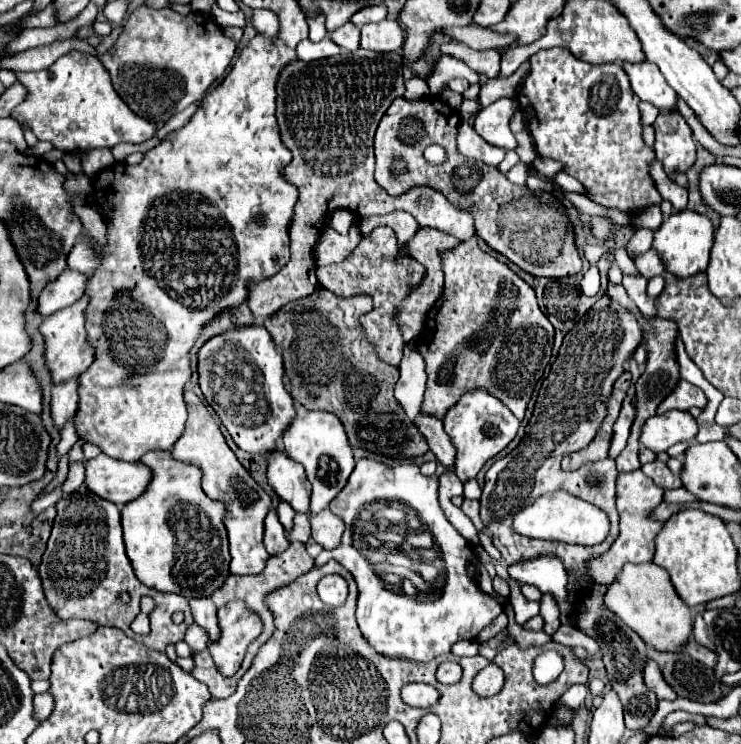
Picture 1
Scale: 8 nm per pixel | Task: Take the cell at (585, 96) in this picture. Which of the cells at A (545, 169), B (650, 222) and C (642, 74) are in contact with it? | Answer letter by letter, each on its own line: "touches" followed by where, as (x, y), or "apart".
A: touches (554, 160)
B: touches (646, 207)
C: touches (630, 83)

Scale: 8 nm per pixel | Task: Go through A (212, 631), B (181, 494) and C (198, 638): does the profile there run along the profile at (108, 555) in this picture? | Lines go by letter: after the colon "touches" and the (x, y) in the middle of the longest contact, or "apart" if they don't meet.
A: touches (191, 610)
B: touches (132, 565)
C: touches (187, 630)

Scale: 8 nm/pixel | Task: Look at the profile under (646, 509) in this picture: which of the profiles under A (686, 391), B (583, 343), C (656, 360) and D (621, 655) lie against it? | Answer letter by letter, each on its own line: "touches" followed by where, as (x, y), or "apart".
A: apart
B: touches (612, 541)
C: touches (628, 472)
D: touches (600, 584)

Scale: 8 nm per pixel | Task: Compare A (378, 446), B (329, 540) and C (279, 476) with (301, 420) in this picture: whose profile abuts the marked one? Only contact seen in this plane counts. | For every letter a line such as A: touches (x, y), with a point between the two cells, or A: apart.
A: touches (338, 418)
B: touches (319, 512)
C: touches (305, 475)

